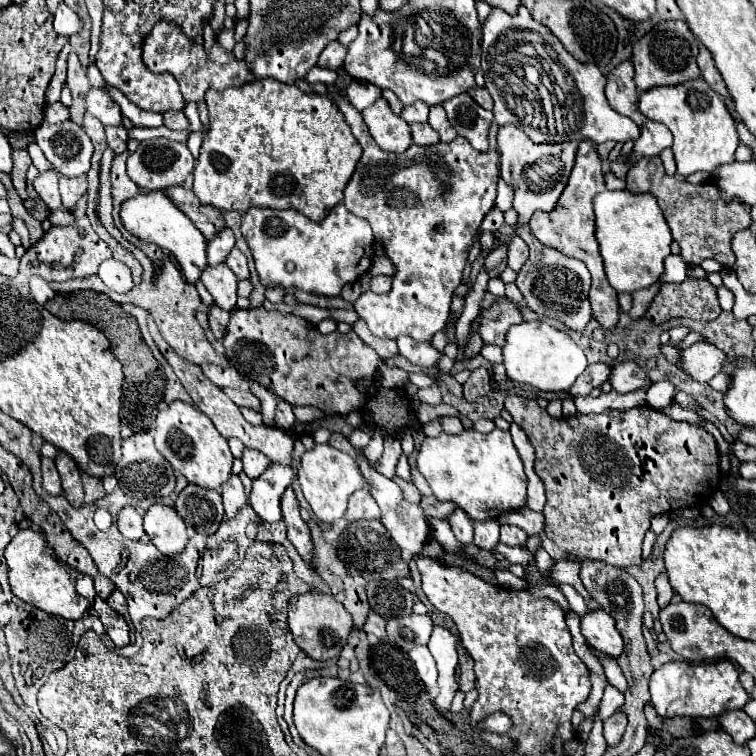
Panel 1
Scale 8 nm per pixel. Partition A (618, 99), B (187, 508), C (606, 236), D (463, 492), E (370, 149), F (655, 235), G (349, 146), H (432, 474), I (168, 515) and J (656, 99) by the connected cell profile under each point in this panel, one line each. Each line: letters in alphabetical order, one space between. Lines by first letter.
A
B
C F
D H
E
G
I
J

